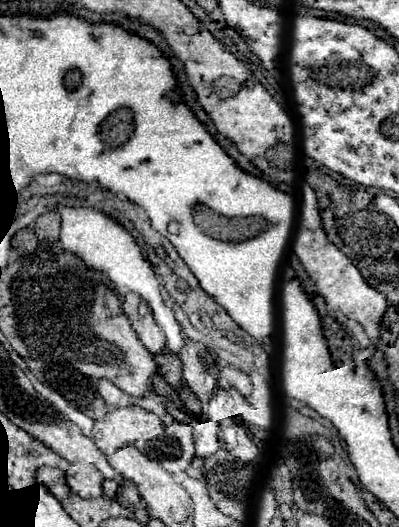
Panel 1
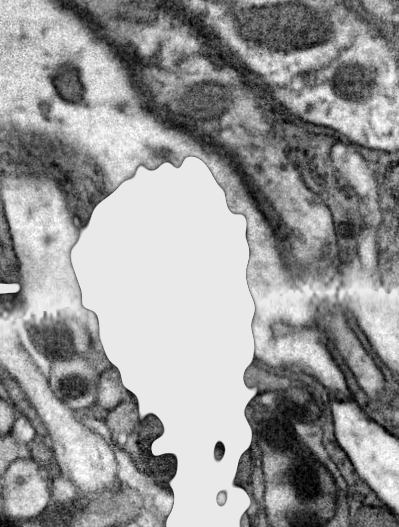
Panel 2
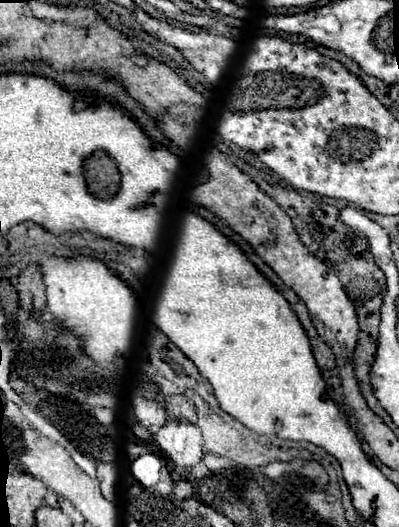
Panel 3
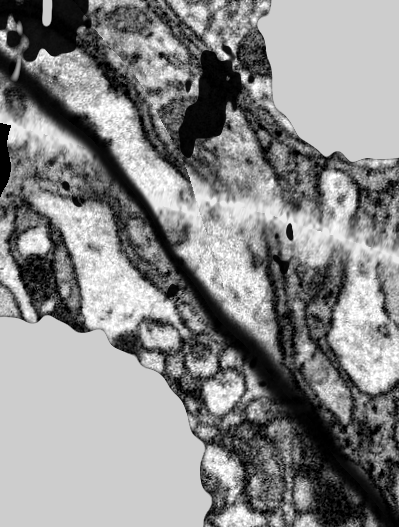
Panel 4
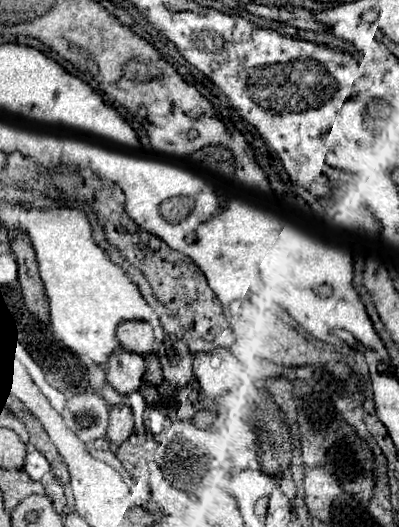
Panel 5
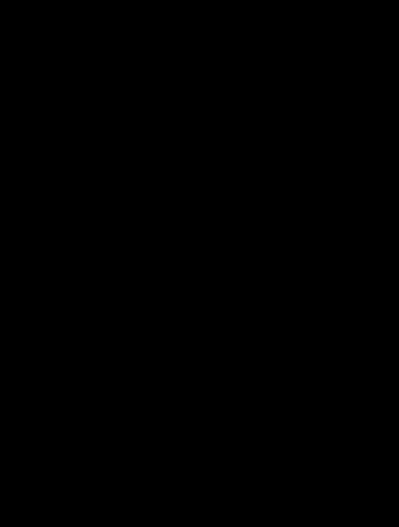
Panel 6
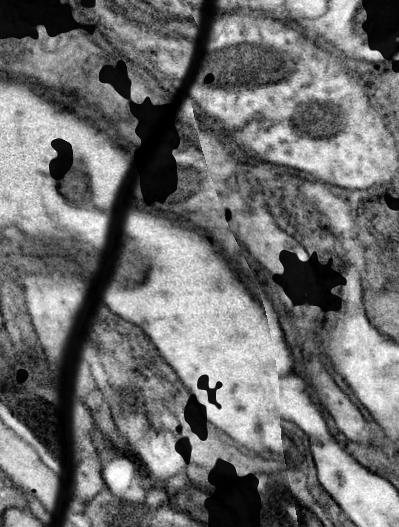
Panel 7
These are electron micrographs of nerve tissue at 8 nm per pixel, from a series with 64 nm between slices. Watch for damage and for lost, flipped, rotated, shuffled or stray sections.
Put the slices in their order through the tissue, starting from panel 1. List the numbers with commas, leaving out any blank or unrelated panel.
1, 3, 7, 2, 5, 4

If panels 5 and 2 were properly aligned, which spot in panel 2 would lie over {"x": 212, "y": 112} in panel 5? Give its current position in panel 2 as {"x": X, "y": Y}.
{"x": 200, "y": 51}

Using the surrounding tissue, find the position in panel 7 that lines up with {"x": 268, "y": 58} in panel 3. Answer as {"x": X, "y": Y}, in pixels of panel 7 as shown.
{"x": 250, "y": 31}

